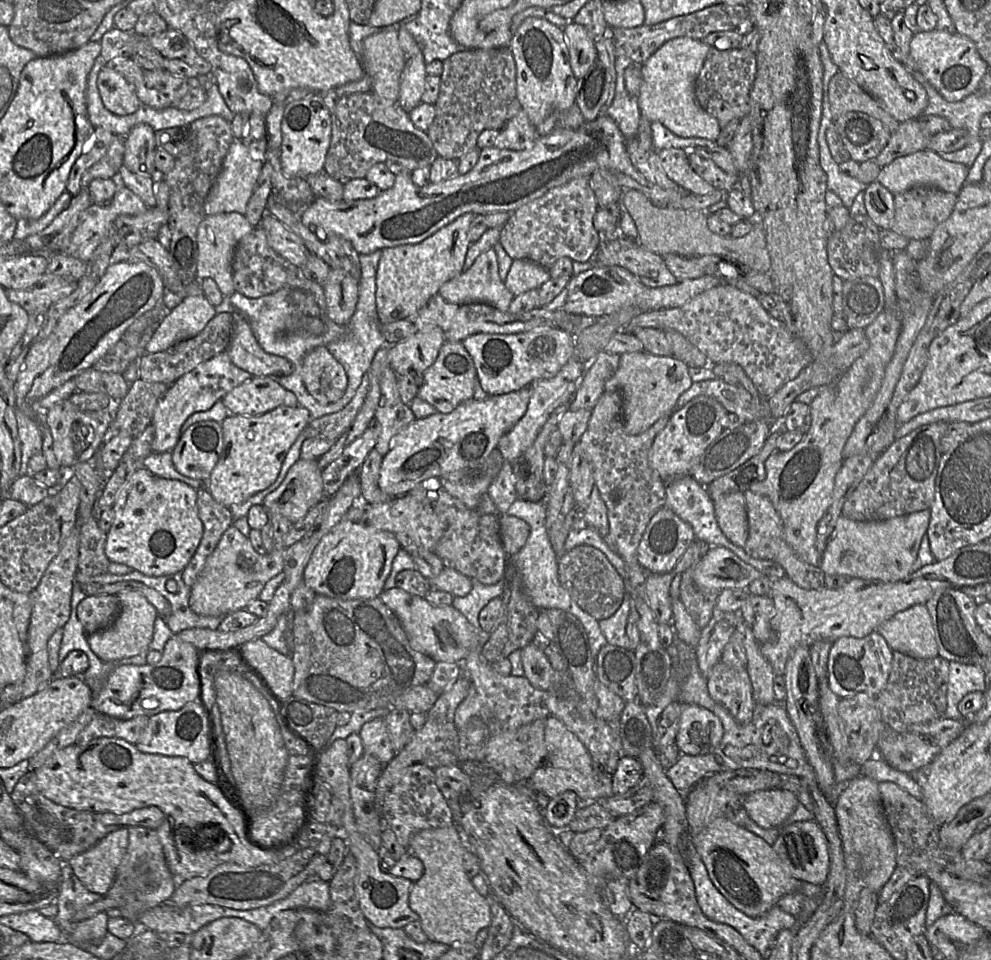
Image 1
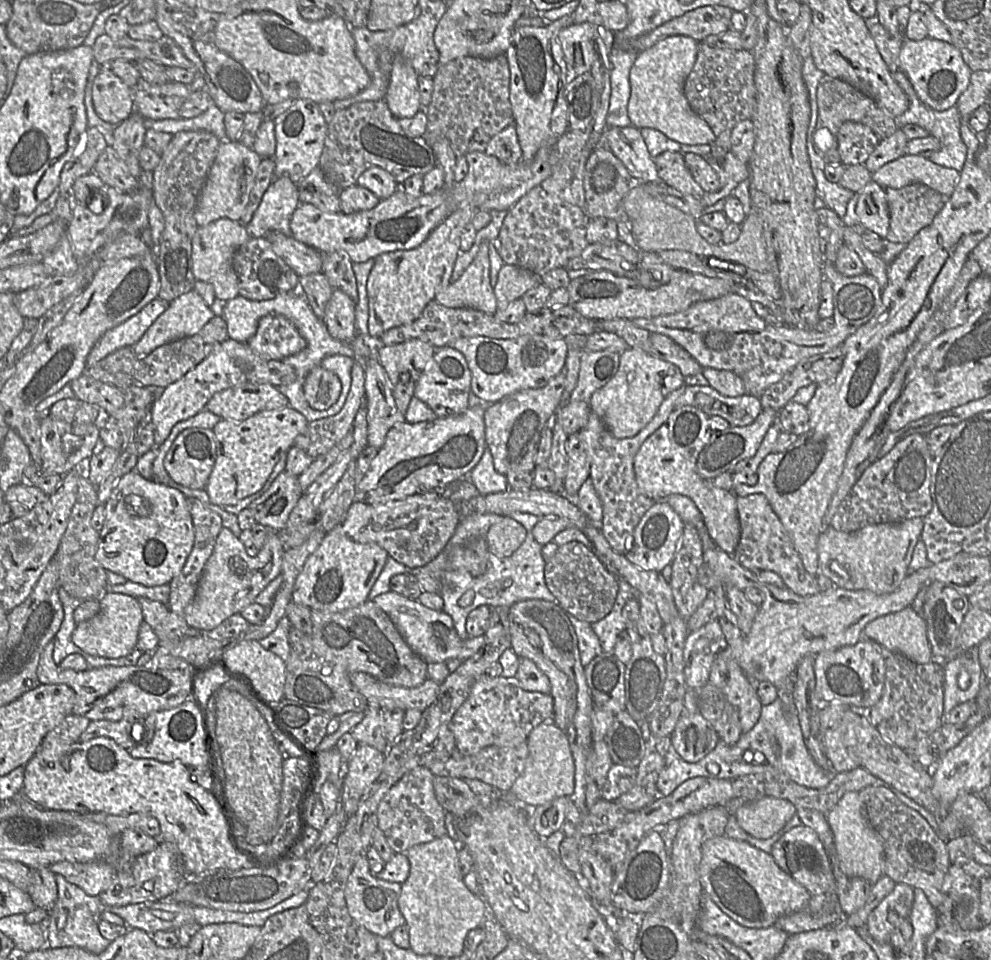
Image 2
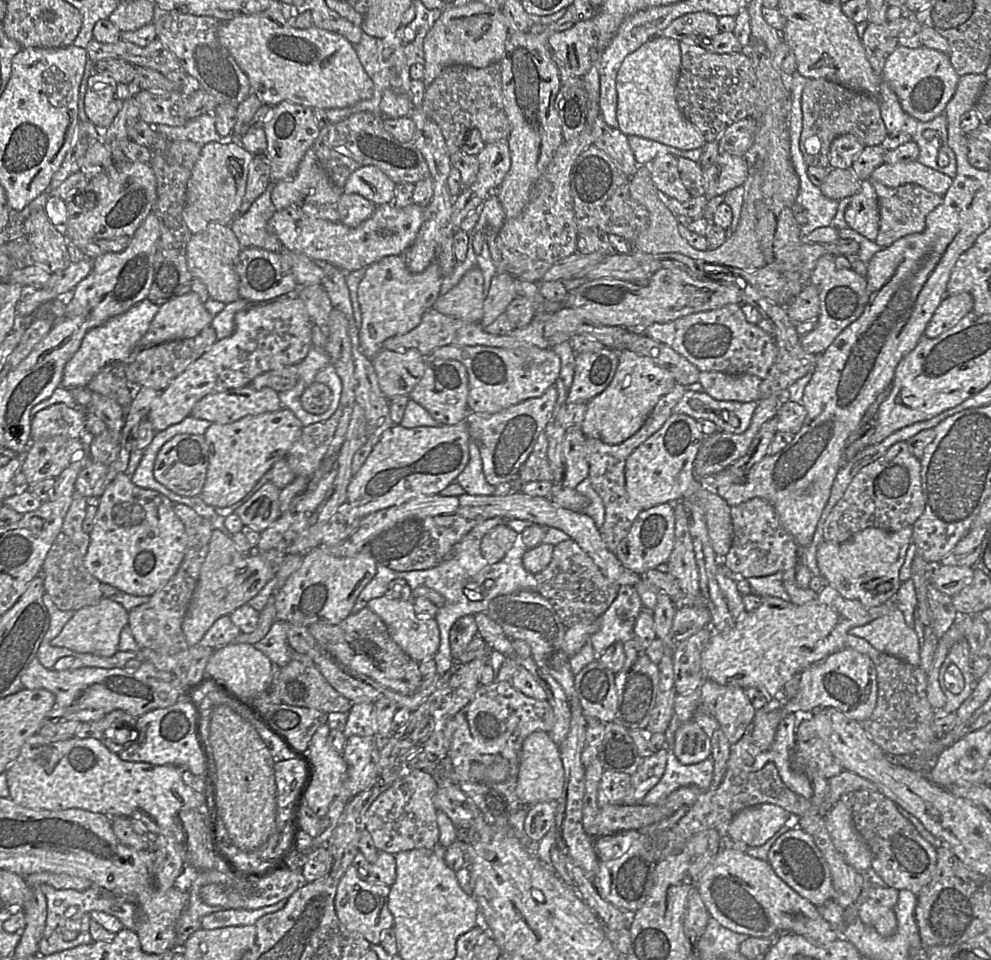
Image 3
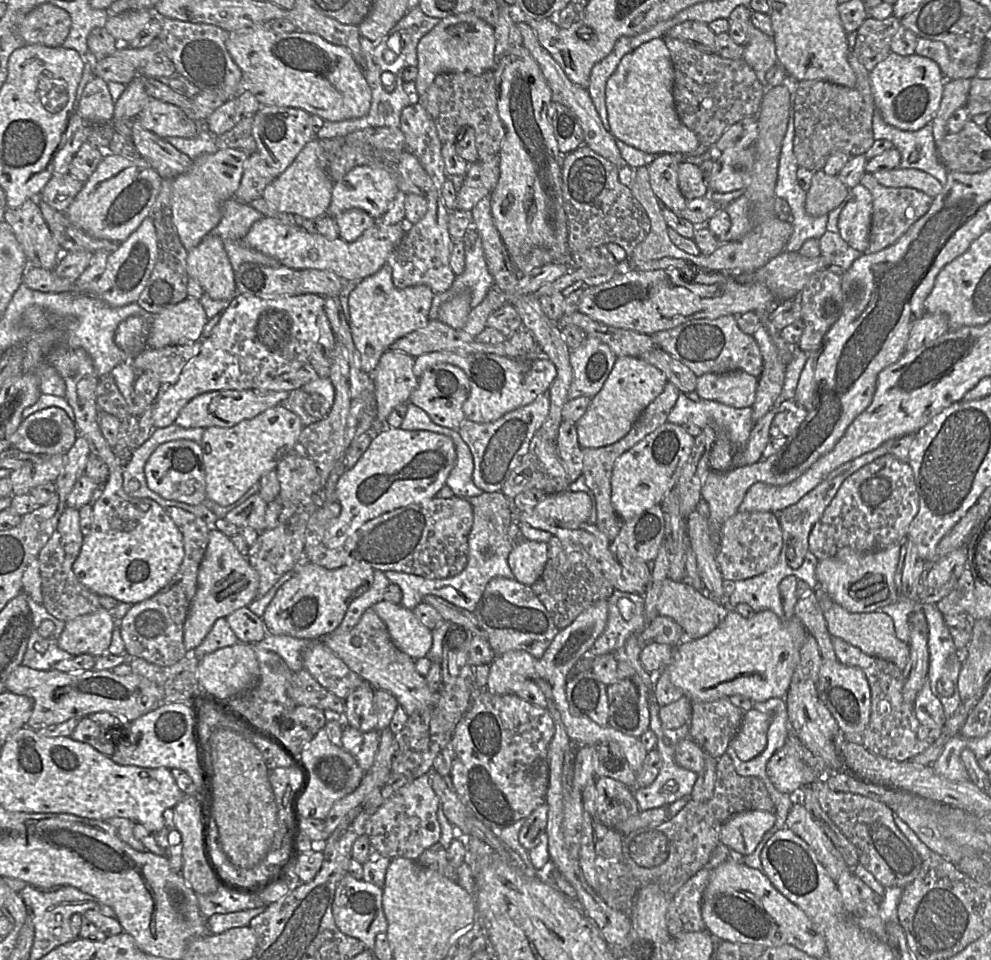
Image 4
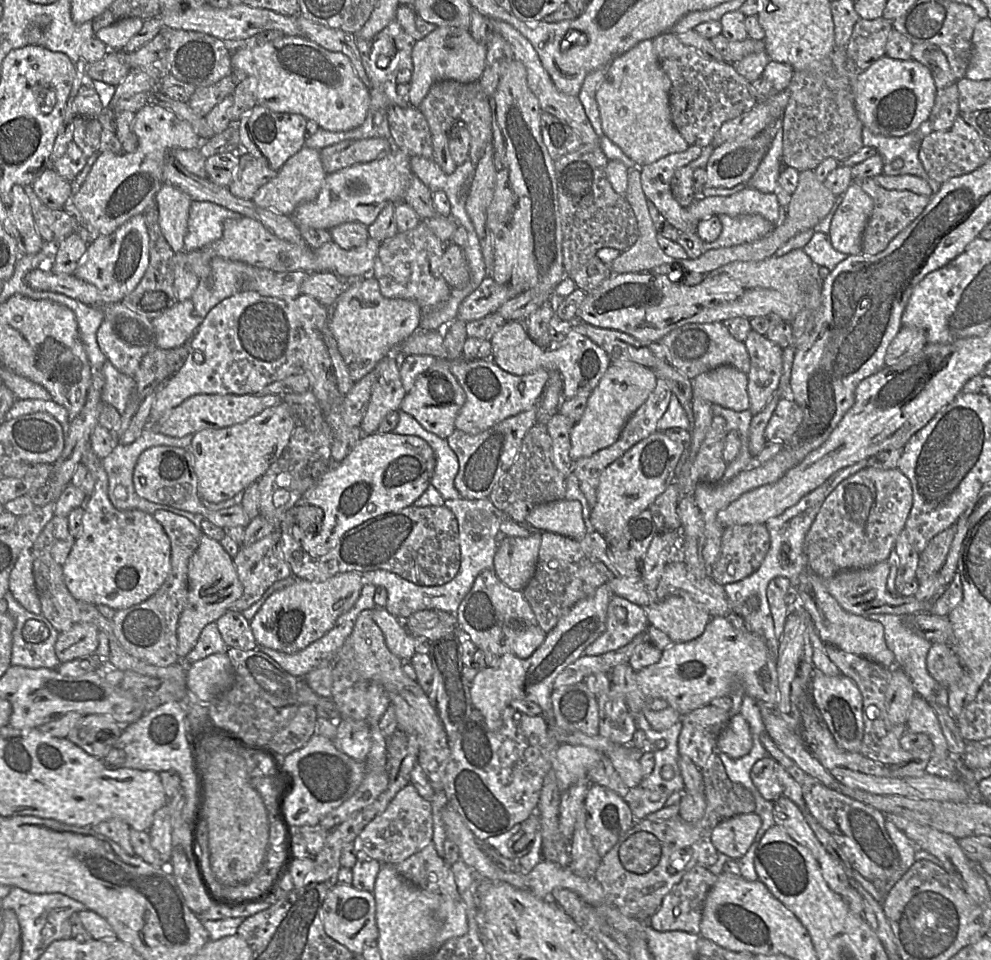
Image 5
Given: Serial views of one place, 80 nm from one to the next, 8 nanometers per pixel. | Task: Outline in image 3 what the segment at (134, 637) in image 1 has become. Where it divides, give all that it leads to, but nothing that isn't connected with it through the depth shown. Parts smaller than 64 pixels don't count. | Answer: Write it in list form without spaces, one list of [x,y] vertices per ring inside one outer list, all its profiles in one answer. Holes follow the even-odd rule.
[[[101,597],[95,604],[86,606],[77,612],[63,627],[60,634],[50,644],[55,647],[64,647],[75,652],[109,657],[118,649],[120,633],[127,626],[129,611],[120,603]]]

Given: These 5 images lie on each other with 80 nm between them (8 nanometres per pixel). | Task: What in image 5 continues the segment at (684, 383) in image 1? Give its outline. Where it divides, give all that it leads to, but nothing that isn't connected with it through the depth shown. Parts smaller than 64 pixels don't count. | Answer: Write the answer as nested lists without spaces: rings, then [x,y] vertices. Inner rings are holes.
[[[611,363],[596,388],[589,395],[583,416],[572,428],[570,434],[572,460],[576,462],[614,444],[631,416],[654,391],[657,379],[653,369],[640,364]]]

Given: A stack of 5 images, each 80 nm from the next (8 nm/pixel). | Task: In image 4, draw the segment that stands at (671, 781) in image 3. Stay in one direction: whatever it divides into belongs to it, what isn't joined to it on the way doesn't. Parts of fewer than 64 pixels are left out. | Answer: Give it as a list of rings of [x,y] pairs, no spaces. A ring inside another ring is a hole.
[[[650,694],[650,715],[651,721],[649,729],[652,730],[658,737],[658,743],[655,749],[660,753],[661,756],[661,767],[659,774],[652,784],[643,788],[635,788],[634,797],[636,799],[638,809],[645,811],[651,808],[667,806],[681,797],[690,796],[693,787],[697,781],[698,773],[685,768],[680,767],[674,759],[674,750],[677,744],[688,737],[689,725],[688,723],[683,724],[680,727],[674,729],[662,729],[661,721],[658,718],[659,706],[655,699]],[[662,739],[665,740],[663,744]]]

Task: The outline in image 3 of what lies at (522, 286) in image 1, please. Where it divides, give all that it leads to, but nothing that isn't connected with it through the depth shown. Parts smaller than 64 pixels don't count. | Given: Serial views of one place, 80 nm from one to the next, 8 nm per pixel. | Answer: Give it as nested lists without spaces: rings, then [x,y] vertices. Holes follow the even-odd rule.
[[[508,272],[497,274],[491,282],[483,306],[483,317],[480,324],[485,328],[505,313],[509,304],[519,297],[517,278]]]

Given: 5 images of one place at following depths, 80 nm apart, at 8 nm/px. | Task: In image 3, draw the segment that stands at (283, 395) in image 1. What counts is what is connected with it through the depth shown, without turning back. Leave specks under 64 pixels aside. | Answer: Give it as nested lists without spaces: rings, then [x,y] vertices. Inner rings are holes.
[[[247,385],[205,396],[194,405],[190,416],[223,425],[281,408],[278,392],[274,389],[253,389]]]

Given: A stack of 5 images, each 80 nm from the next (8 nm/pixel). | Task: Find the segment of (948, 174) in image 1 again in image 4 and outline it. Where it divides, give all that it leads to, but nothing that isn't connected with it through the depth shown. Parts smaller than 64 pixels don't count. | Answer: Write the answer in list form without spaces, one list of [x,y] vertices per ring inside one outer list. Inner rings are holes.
[[[895,167],[873,173],[874,178],[886,187],[911,187],[931,197],[937,196],[943,184],[934,176],[914,168]]]

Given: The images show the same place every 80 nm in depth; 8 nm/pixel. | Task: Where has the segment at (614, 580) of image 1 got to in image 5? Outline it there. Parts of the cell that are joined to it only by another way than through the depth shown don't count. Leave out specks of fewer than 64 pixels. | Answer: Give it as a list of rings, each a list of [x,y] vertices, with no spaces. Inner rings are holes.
[[[543,532],[535,574],[522,592],[538,625],[548,633],[577,602],[593,595],[606,582],[606,577],[587,558],[578,541]]]

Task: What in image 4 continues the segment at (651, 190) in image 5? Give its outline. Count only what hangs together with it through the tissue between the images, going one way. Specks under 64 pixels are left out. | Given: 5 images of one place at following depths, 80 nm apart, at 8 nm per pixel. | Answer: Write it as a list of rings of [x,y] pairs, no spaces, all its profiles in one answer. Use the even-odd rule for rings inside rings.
[[[699,145],[695,150],[690,153],[665,153],[657,155],[655,160],[653,160],[648,165],[649,171],[649,180],[651,184],[651,188],[661,202],[661,204],[671,210],[674,214],[680,215],[681,211],[686,207],[687,200],[682,195],[679,184],[678,184],[678,165],[684,161],[686,158],[684,156],[697,156],[706,151],[708,151],[712,145]]]

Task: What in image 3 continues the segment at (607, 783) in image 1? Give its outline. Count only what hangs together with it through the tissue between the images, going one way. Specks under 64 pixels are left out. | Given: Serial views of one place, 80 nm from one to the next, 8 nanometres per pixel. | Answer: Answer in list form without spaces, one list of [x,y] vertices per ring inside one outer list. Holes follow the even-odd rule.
[[[535,731],[524,741],[515,793],[525,805],[560,800],[565,794],[565,773],[560,746],[545,731]]]

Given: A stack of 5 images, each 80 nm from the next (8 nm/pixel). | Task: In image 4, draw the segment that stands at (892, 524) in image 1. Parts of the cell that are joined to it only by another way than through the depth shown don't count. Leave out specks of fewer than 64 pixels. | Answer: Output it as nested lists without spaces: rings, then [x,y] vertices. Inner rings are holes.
[[[902,543],[874,552],[859,552],[845,547],[835,556],[818,561],[816,567],[818,586],[851,613],[879,611],[895,603],[900,596],[895,583],[895,573],[901,549]]]

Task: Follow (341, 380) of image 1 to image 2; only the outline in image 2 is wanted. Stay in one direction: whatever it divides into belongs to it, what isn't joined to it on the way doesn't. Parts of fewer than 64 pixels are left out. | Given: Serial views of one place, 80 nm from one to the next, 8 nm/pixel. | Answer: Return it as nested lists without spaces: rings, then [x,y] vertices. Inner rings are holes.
[[[318,365],[306,376],[303,390],[311,408],[327,410],[338,400],[342,385],[335,373]]]

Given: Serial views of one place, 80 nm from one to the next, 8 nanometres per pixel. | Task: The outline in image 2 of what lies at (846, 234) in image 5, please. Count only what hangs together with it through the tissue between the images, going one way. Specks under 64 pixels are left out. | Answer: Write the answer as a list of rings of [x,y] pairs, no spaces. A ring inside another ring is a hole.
[[[873,179],[857,193],[858,222],[868,230],[885,238],[889,231],[890,216],[884,188]]]

